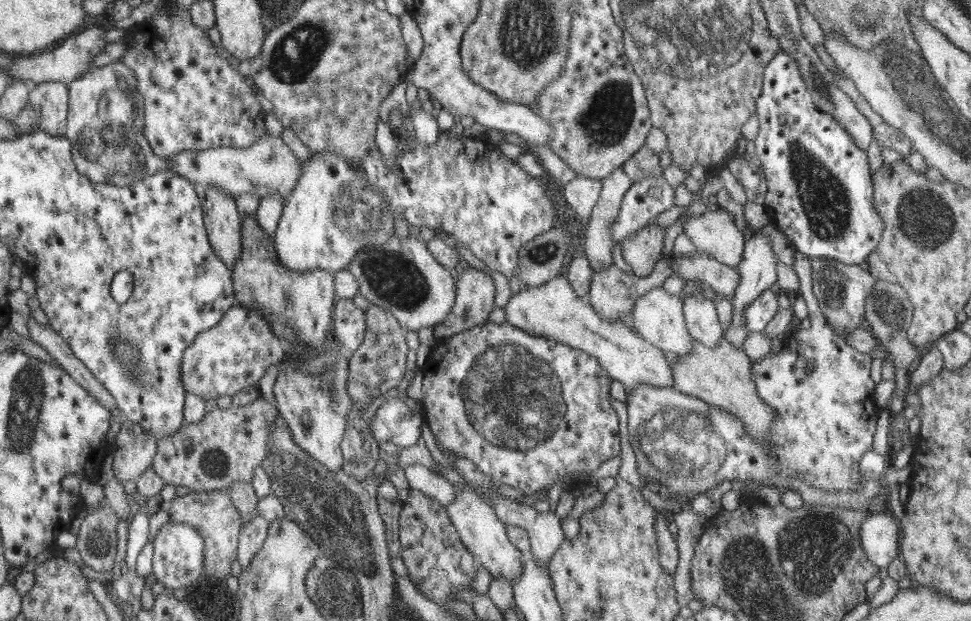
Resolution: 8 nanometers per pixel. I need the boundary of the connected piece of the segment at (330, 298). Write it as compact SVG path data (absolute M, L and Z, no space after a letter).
M253 215L242 217L242 245L244 250L234 272L234 290L236 302L248 310L262 312L276 338L286 337L290 342L308 344L312 348L320 348L326 340L326 330L332 322L332 310L334 309L334 284L335 277L328 270L308 270L308 272L292 272L283 263L280 263L278 251L275 249L274 238L269 237L259 221Z

